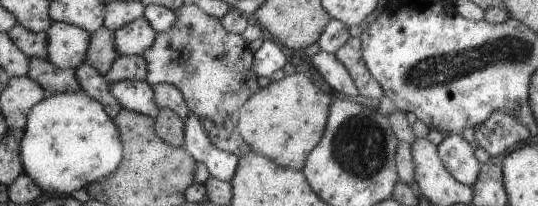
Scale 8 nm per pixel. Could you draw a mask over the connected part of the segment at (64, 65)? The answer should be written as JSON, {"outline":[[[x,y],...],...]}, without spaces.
{"outline":[[[53,22],[46,32],[47,60],[62,69],[76,69],[86,60],[90,32],[76,26]]]}

